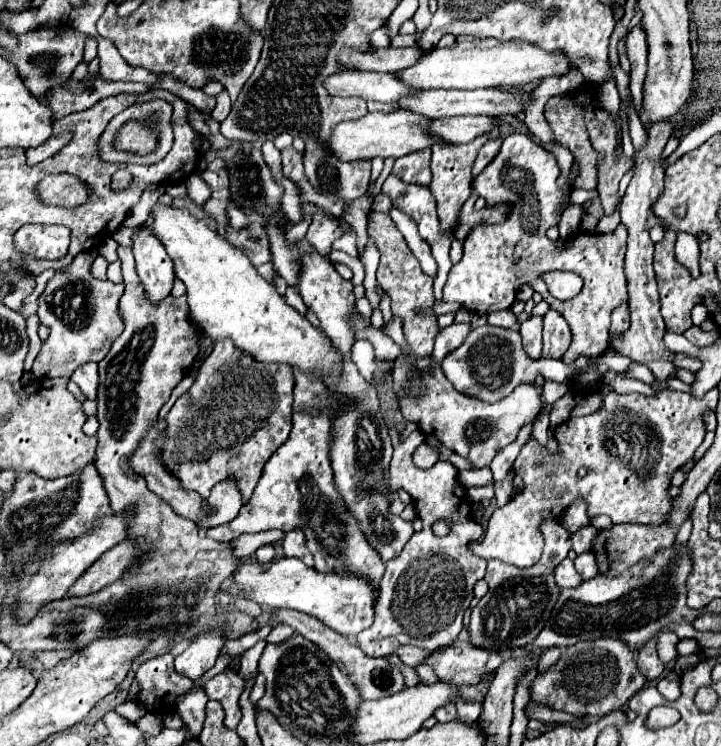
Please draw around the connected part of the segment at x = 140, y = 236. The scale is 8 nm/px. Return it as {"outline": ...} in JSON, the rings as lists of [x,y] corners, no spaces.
{"outline":[[[140,226],[132,236],[132,252],[136,258],[136,272],[146,288],[146,296],[152,302],[166,298],[174,282],[174,264],[164,252],[164,246],[156,236]]]}

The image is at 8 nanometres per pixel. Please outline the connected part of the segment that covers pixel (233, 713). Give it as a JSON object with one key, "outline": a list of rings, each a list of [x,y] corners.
{"outline":[[[224,670],[220,672],[218,676],[208,680],[203,684],[204,692],[208,696],[209,700],[218,700],[222,702],[222,708],[224,708],[224,726],[228,730],[234,730],[236,724],[240,722],[240,706],[238,706],[238,698],[240,698],[240,692],[244,690],[244,680],[232,672],[232,670]]]}

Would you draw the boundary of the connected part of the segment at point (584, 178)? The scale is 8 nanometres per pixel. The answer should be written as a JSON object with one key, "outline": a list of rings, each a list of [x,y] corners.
{"outline":[[[552,96],[546,102],[544,116],[554,132],[554,140],[566,146],[574,154],[574,160],[580,166],[580,176],[576,178],[574,188],[594,190],[598,184],[596,150],[590,148],[592,144],[588,142],[586,136],[588,132],[584,128],[582,108],[576,102],[572,102],[568,96]]]}

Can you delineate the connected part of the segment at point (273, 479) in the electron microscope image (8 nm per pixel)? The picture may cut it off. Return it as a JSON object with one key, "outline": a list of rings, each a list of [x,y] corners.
{"outline":[[[294,410],[294,428],[288,442],[284,442],[264,466],[260,484],[252,500],[242,508],[232,524],[222,524],[206,530],[206,534],[220,542],[230,542],[246,532],[264,530],[294,530],[300,528],[306,536],[306,546],[318,564],[318,572],[354,572],[366,578],[374,588],[374,604],[378,598],[378,584],[384,574],[380,554],[368,544],[358,520],[348,512],[342,494],[334,486],[334,472],[328,460],[330,450],[330,418],[326,414],[312,416],[306,410]]]}

